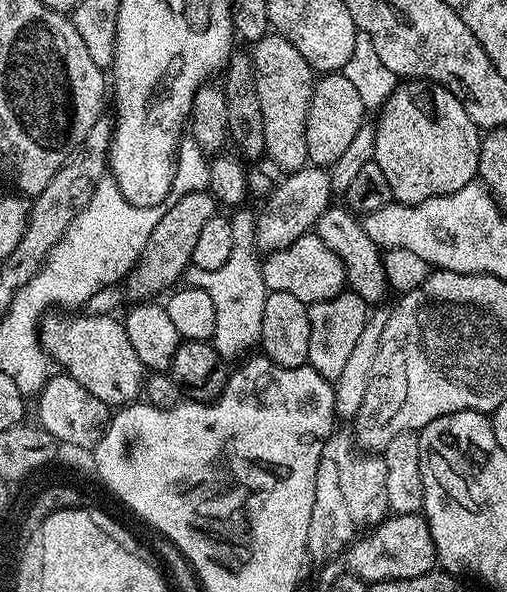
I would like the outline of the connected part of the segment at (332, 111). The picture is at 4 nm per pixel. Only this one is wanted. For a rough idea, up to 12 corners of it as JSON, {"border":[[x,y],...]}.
{"border":[[341,73],[315,80],[306,113],[309,164],[331,168],[366,122]]}

